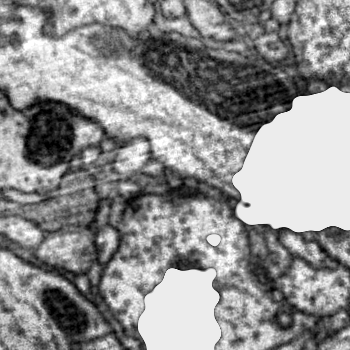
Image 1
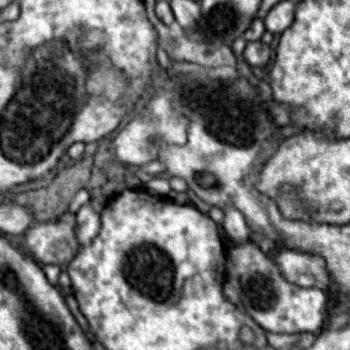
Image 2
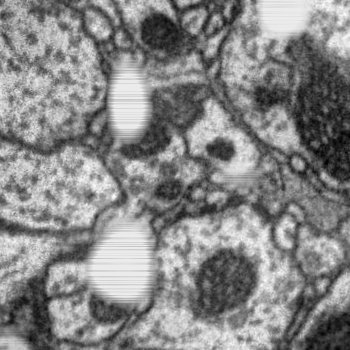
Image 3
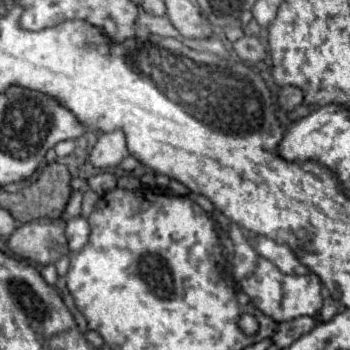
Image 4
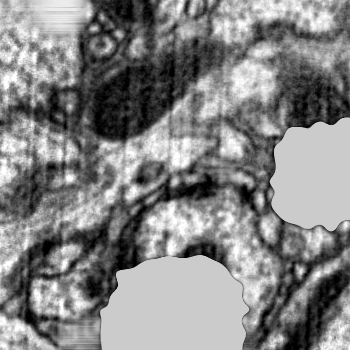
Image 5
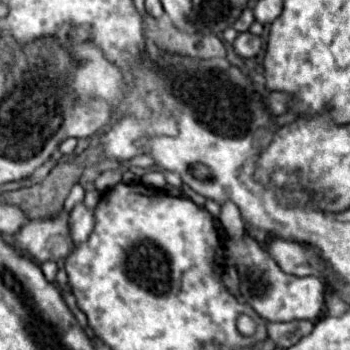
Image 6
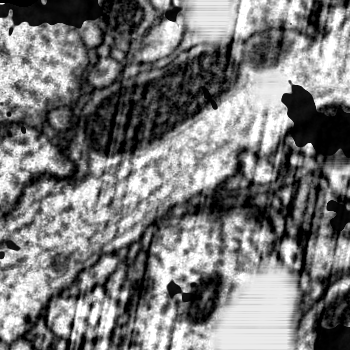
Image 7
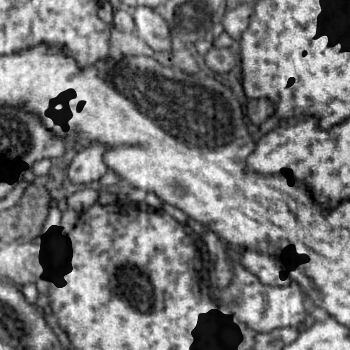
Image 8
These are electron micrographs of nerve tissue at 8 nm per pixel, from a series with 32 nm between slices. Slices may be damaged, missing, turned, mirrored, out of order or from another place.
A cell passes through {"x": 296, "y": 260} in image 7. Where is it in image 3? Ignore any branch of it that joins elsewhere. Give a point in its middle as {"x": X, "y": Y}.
{"x": 285, "y": 228}

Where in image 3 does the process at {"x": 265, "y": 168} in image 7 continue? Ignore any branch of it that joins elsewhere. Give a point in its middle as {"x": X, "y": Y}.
{"x": 213, "y": 135}

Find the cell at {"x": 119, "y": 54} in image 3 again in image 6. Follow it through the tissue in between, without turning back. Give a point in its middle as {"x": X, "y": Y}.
{"x": 248, "y": 45}

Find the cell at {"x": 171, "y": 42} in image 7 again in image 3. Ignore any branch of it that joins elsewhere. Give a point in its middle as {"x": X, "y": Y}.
{"x": 192, "y": 20}

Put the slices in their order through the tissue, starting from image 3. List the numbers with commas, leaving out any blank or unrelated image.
3, 2, 6, 5, 8, 4, 1, 7

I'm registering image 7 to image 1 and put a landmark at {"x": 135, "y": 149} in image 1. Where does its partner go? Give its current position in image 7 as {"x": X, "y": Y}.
{"x": 251, "y": 159}

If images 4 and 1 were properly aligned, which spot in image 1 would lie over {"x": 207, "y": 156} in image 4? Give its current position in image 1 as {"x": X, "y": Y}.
{"x": 233, "y": 155}

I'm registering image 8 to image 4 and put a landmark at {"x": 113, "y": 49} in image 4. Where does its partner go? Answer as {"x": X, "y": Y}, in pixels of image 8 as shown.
{"x": 85, "y": 67}

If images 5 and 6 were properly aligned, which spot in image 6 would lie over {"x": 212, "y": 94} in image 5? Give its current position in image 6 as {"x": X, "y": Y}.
{"x": 137, "y": 94}

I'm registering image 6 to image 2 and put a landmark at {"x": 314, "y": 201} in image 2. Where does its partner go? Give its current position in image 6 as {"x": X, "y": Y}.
{"x": 309, "y": 189}

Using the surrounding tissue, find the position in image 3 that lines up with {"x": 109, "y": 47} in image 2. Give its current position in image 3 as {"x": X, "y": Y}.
{"x": 268, "y": 59}

